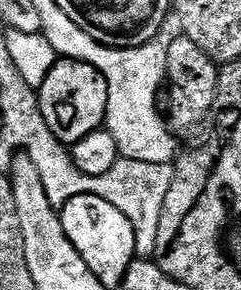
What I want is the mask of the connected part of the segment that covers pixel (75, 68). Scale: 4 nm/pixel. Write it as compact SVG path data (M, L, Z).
M56 60L49 79L38 89L39 110L50 131L67 147L74 147L85 135L96 132L106 122L109 91L107 81L89 63Z

